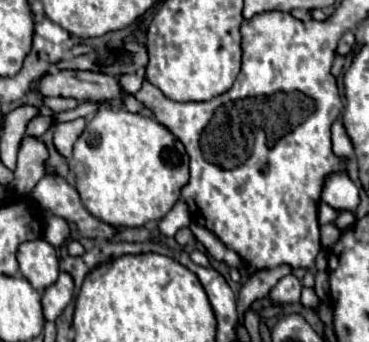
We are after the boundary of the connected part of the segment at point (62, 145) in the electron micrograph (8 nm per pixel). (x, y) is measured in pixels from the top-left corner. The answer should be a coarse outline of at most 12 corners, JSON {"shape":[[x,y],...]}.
{"shape":[[84,119],[58,123],[54,127],[54,145],[66,159],[72,157]]}

